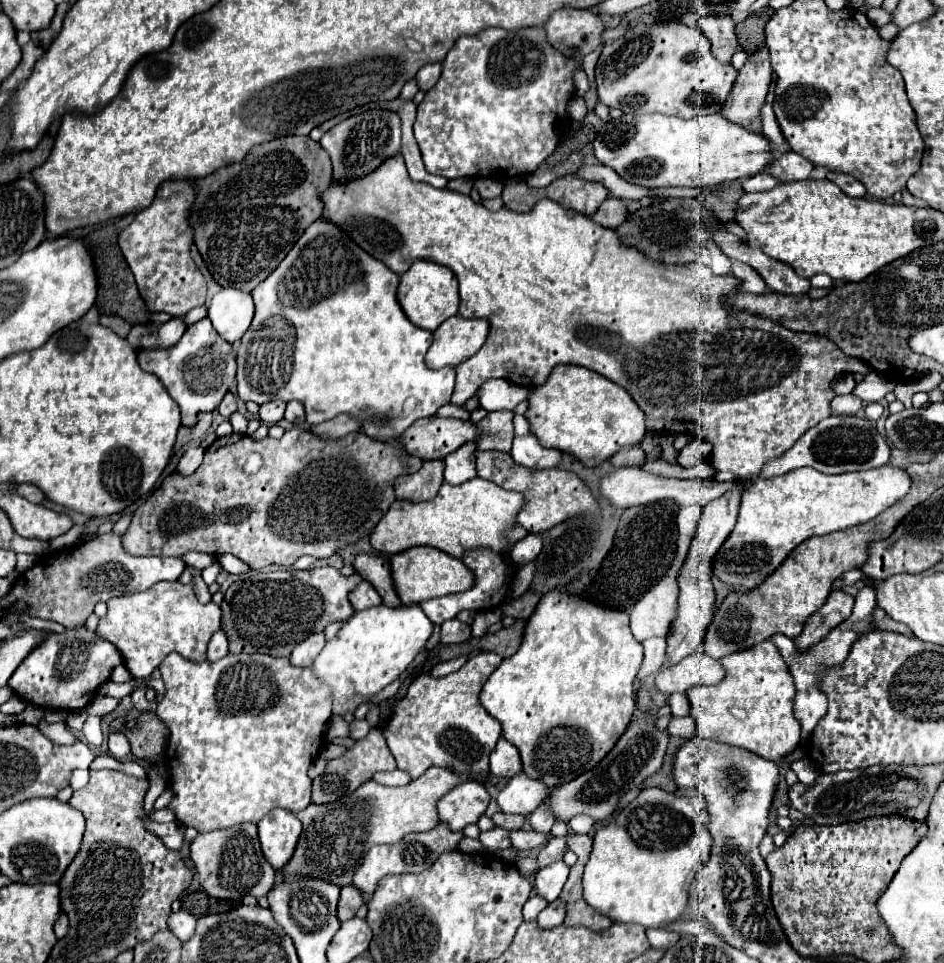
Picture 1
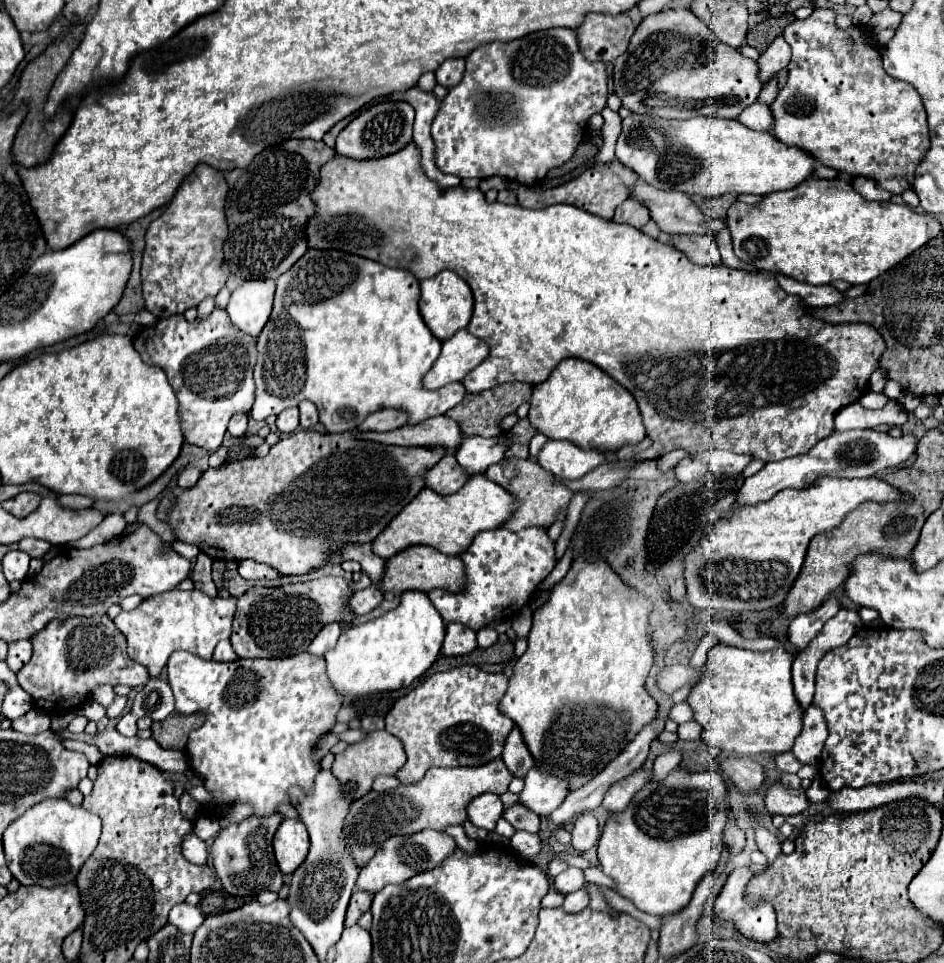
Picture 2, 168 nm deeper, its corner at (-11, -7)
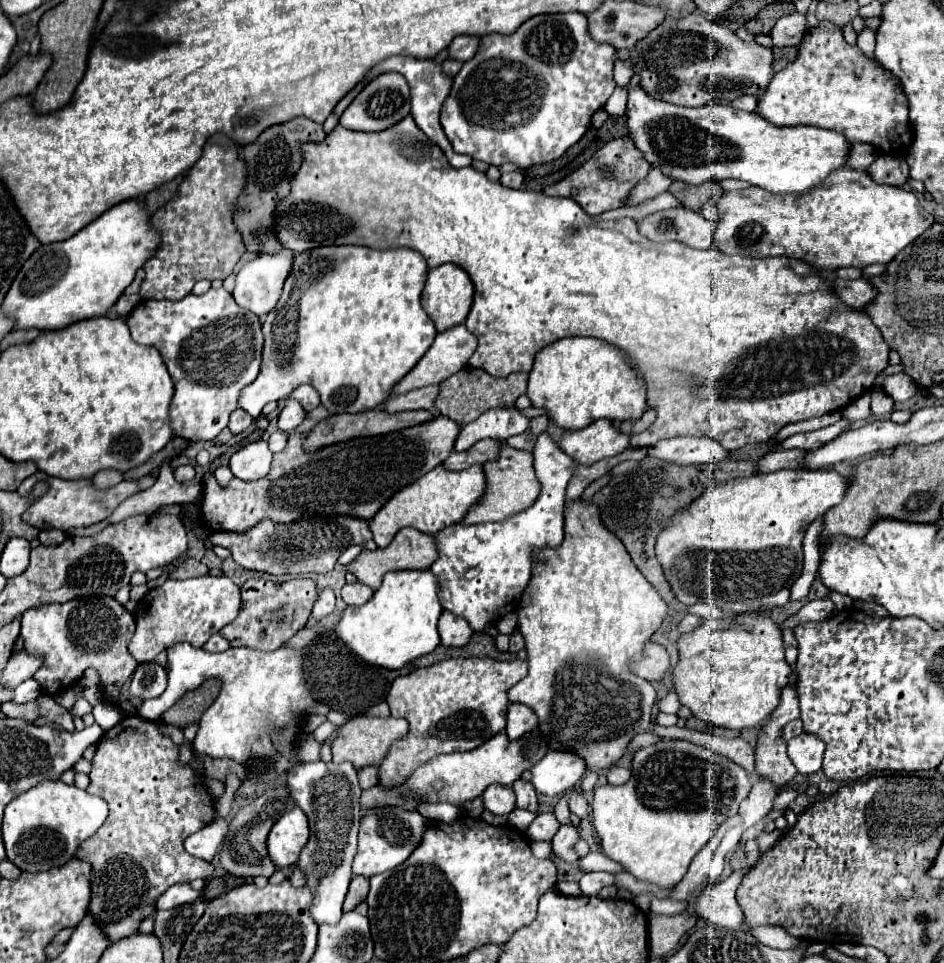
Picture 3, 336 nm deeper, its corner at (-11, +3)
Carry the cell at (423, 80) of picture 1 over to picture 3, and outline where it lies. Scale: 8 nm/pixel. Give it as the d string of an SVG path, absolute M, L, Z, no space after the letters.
M459 36L455 38L449 48L447 48L447 58L449 60L459 60L459 62L467 62L473 58L475 50L477 50L479 38L471 38L471 36Z

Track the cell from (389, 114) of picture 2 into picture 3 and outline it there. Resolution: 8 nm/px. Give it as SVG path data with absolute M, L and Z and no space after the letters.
M387 72L387 74L381 74L379 78L375 78L373 82L369 82L361 90L361 94L351 102L351 106L339 118L339 124L353 132L383 132L409 116L409 112L411 112L409 102L411 102L411 98L409 98L407 80L401 74Z

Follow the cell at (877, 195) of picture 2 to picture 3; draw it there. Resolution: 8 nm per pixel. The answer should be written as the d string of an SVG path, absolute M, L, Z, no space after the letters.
M879 156L869 168L869 176L875 178L877 184L893 184L903 186L909 178L909 168L903 158L897 156Z

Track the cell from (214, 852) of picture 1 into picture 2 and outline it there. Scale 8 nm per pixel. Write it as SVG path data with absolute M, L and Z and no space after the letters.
M275 812L271 816L249 816L241 824L229 824L219 832L213 846L209 848L213 866L217 870L217 876L223 882L223 888L233 896L249 896L255 898L257 894L271 890L279 892L283 886L283 874L277 868L277 862L273 858L273 834L277 826L281 824L283 814Z

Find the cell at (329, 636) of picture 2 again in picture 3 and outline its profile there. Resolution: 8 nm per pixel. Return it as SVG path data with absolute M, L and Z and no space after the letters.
M325 588L325 590L321 590L321 594L313 606L313 618L319 622L321 618L329 616L333 610L335 610L335 594L331 588Z

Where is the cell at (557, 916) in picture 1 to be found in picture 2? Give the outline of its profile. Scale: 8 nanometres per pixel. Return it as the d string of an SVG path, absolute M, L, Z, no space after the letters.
M583 890L571 892L571 894L565 896L563 908L565 908L565 912L571 912L571 914L581 912L581 910L585 910L585 908L589 906L589 898L591 898L591 896L587 896L587 892L583 892Z

